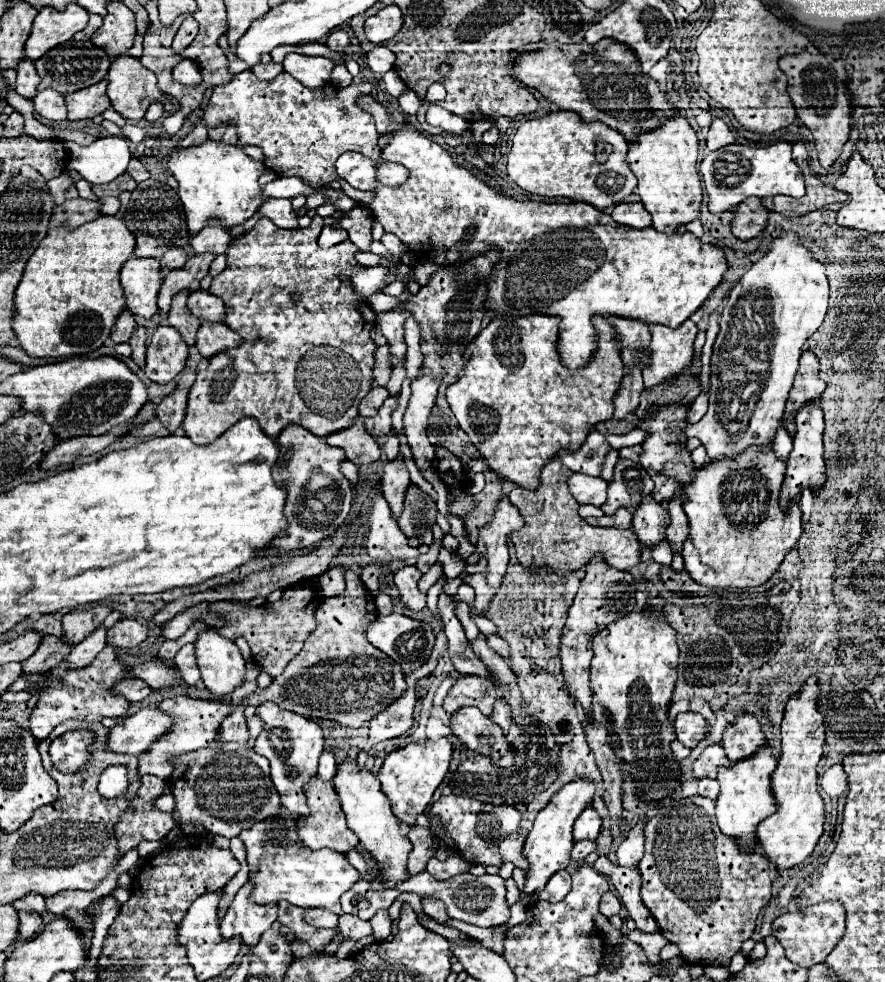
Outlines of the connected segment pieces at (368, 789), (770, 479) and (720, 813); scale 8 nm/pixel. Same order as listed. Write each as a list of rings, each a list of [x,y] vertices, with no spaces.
[[[344,760],[336,768],[336,776],[334,776],[332,784],[336,788],[342,810],[346,814],[348,828],[360,838],[362,848],[376,862],[382,862],[382,868],[378,868],[378,874],[380,874],[378,878],[382,878],[380,882],[384,886],[396,886],[396,884],[408,880],[410,876],[408,876],[408,870],[406,870],[406,862],[408,862],[408,854],[412,850],[412,842],[408,840],[406,830],[402,828],[402,824],[392,814],[390,800],[380,790],[378,778],[370,770],[360,768],[358,762]]]
[[[764,446],[764,448],[748,448],[744,454],[740,454],[736,460],[726,460],[726,462],[712,462],[700,470],[694,472],[694,478],[690,484],[684,486],[684,512],[690,520],[690,534],[682,546],[682,558],[684,558],[684,564],[686,564],[686,572],[690,574],[690,578],[698,584],[704,584],[708,588],[752,588],[752,586],[762,586],[764,582],[770,580],[770,576],[778,570],[778,566],[784,562],[784,556],[796,546],[800,534],[802,534],[802,528],[800,528],[800,518],[802,518],[802,512],[798,508],[798,504],[790,504],[788,512],[782,512],[780,506],[778,506],[778,498],[780,498],[780,488],[784,484],[784,462],[776,458],[772,446]]]
[[[760,748],[756,756],[736,762],[732,768],[720,768],[718,782],[720,782],[720,796],[716,800],[716,818],[720,830],[736,838],[740,848],[752,850],[758,844],[756,828],[758,824],[768,818],[772,812],[776,812],[776,798],[772,796],[772,784],[770,776],[776,768],[776,758],[772,756],[772,748]]]

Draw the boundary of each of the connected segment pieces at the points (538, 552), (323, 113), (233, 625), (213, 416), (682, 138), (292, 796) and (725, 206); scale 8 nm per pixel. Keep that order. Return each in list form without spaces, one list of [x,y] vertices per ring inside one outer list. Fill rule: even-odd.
[[[550,460],[540,476],[538,490],[526,490],[516,486],[508,500],[512,506],[520,510],[520,516],[524,518],[524,526],[510,534],[510,540],[516,548],[518,562],[528,570],[540,570],[540,568],[552,568],[552,570],[564,570],[574,572],[586,566],[596,554],[602,554],[604,562],[616,570],[628,570],[642,562],[642,548],[636,540],[634,530],[618,530],[618,528],[600,528],[600,526],[588,526],[578,516],[578,502],[568,492],[568,476],[572,476],[572,470],[564,468],[560,460]]]
[[[250,70],[240,72],[234,76],[234,80],[226,86],[216,86],[212,90],[212,98],[204,110],[204,124],[206,128],[214,128],[220,122],[234,122],[238,126],[238,138],[240,144],[254,144],[260,146],[264,152],[264,166],[268,170],[274,170],[276,176],[300,176],[306,184],[312,186],[328,186],[334,180],[340,180],[336,176],[334,162],[340,154],[348,150],[356,150],[372,160],[380,158],[378,148],[378,132],[374,128],[372,114],[362,110],[356,100],[364,94],[370,94],[370,84],[350,84],[348,88],[340,88],[334,84],[328,84],[324,88],[306,88],[304,84],[296,82],[288,74],[278,74],[274,80],[258,80]]]
[[[314,580],[310,582],[300,582],[294,584],[292,588],[286,588],[282,592],[282,598],[274,604],[266,602],[264,606],[246,606],[242,602],[216,602],[210,604],[210,610],[226,616],[228,624],[224,628],[220,628],[218,632],[226,638],[238,638],[244,636],[252,648],[252,658],[258,666],[264,668],[266,674],[270,674],[272,678],[280,676],[282,670],[286,668],[286,664],[292,660],[292,656],[296,656],[302,650],[304,640],[308,638],[310,632],[316,630],[316,618],[314,612],[318,608],[318,604],[322,602],[322,594],[316,586]]]
[[[319,215],[312,218],[310,226],[298,230],[282,230],[272,220],[260,218],[250,232],[228,246],[226,270],[212,280],[210,294],[224,300],[224,322],[244,338],[244,346],[212,356],[208,368],[198,372],[182,422],[186,436],[194,444],[206,446],[214,442],[246,416],[256,418],[260,428],[274,440],[288,424],[298,424],[324,438],[352,426],[352,420],[358,418],[358,404],[372,388],[376,344],[370,338],[370,330],[376,324],[376,314],[352,290],[348,278],[338,278],[338,274],[350,276],[352,270],[360,270],[360,264],[354,260],[358,248],[352,242],[340,242],[334,248],[322,250],[318,236],[324,226]],[[294,292],[300,294],[298,304],[292,302]]]
[[[680,112],[674,118],[668,118],[664,126],[642,134],[638,142],[630,144],[628,160],[634,176],[638,178],[636,192],[642,196],[644,208],[652,214],[654,228],[658,232],[674,234],[678,226],[700,218],[704,190],[696,168],[698,138],[696,132],[690,128],[688,120],[680,116]]]
[[[274,702],[260,704],[256,708],[256,714],[262,718],[264,728],[262,728],[260,736],[256,738],[254,748],[258,754],[262,754],[270,760],[270,776],[280,794],[282,806],[286,806],[296,816],[308,816],[304,786],[318,770],[318,758],[324,750],[322,728],[304,716],[278,708]]]
[[[778,142],[766,148],[752,148],[744,144],[730,144],[712,154],[708,154],[700,162],[702,184],[708,194],[708,210],[712,214],[720,214],[726,210],[734,210],[750,196],[772,198],[778,194],[800,198],[804,196],[804,176],[798,164],[790,156],[792,146],[788,142]]]

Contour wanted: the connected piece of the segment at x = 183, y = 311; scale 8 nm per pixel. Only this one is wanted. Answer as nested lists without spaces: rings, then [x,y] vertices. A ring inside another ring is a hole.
[[[180,292],[180,294],[174,296],[172,308],[170,308],[170,314],[168,314],[168,324],[182,334],[182,338],[188,346],[194,346],[196,332],[204,322],[200,318],[192,316],[192,312],[186,306],[186,298],[188,298],[188,292]]]

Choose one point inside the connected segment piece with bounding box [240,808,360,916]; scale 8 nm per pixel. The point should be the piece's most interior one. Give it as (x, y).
(281, 868)

